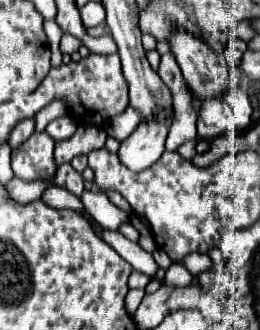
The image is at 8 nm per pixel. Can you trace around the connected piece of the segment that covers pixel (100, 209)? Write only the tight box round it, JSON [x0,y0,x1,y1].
[80,192,128,230]

